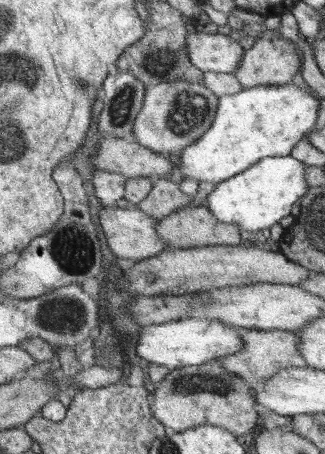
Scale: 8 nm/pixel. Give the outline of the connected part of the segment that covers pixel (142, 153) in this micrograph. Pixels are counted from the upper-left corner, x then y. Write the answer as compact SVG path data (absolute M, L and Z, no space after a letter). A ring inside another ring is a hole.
M103 136L99 148L91 159L98 170L119 173L124 177L169 177L176 172L174 163L139 142Z

